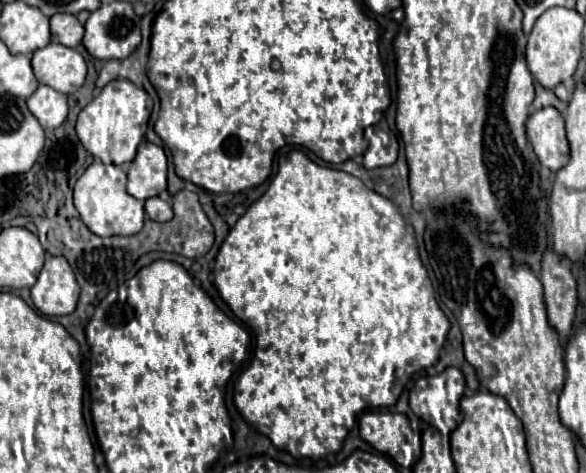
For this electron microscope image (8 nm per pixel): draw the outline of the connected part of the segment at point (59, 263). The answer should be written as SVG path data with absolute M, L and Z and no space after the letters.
M47 255L47 261L37 277L37 283L31 287L31 299L35 303L35 307L45 313L45 315L69 315L75 311L77 299L79 299L79 285L75 279L75 273L71 269L71 265L67 263L65 257L53 257Z

